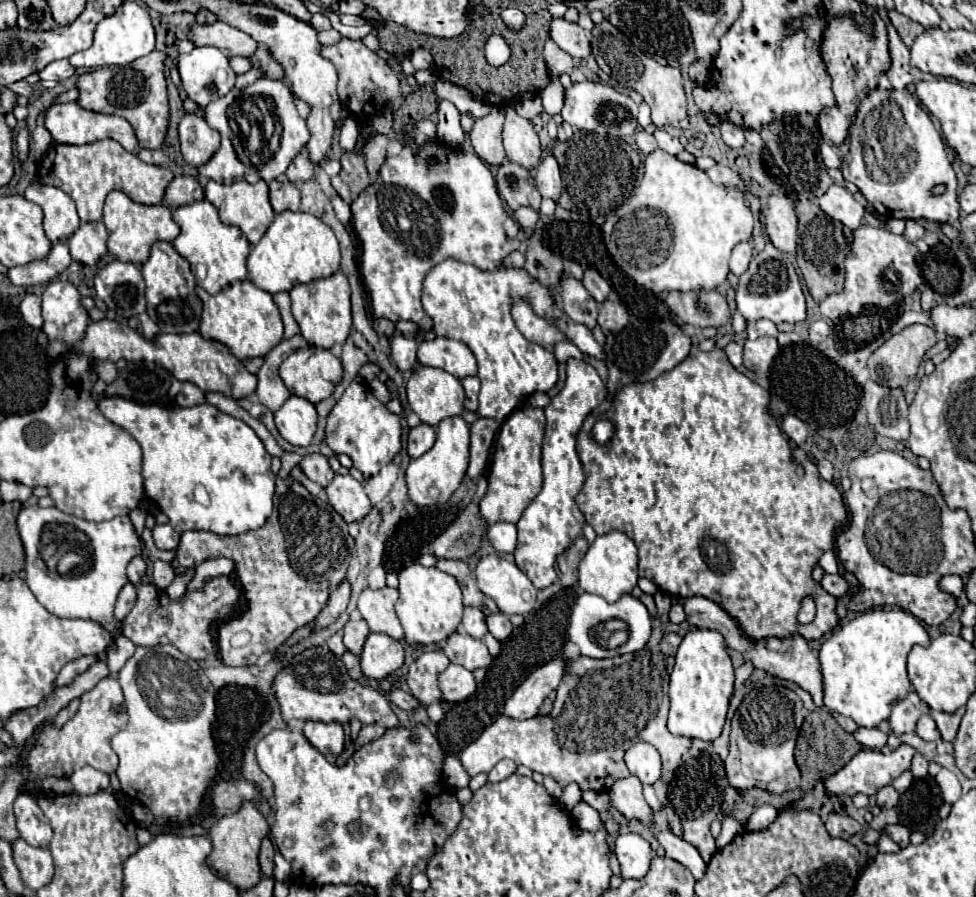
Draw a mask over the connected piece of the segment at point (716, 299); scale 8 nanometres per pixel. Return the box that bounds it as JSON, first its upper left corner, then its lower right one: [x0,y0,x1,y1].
[665,291,731,327]

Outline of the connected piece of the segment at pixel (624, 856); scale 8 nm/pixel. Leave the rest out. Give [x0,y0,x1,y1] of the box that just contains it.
[615,833,653,879]

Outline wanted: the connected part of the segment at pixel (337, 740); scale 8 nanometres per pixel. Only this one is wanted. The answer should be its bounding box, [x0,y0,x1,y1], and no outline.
[303,721,345,755]

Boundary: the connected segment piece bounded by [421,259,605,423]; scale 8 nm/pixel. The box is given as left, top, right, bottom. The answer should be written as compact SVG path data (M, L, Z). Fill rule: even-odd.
M455 259L437 263L423 281L423 309L433 319L435 335L459 339L473 351L479 365L477 377L481 381L477 413L481 417L495 419L497 423L503 423L517 409L517 405L521 407L529 399L529 395L537 391L551 391L559 379L555 355L543 345L525 339L517 329L511 317L511 307L517 301L529 303L539 317L553 323L585 355L605 359L603 349L595 341L591 329L587 325L569 321L559 303L553 299L551 289L533 279L525 269L499 265L493 271L483 271Z

